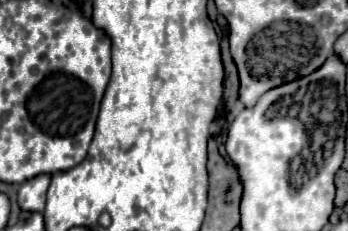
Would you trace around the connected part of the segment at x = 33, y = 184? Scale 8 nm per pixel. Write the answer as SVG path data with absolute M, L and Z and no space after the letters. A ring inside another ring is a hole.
M36 175L20 185L18 191L18 205L24 211L44 211L46 205L46 191L50 185L50 175Z

